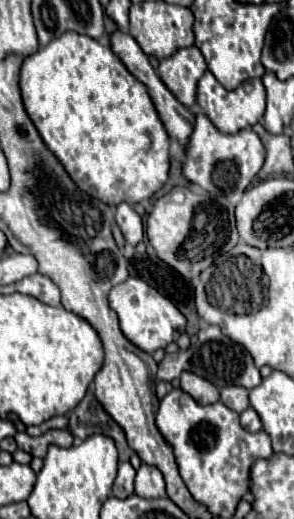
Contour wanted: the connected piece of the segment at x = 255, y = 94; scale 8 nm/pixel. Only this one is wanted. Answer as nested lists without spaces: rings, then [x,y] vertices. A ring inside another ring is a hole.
[[[206,72],[198,82],[198,104],[208,114],[212,124],[226,134],[236,134],[242,128],[250,128],[264,116],[266,108],[266,90],[260,78],[250,78],[244,84],[240,84],[236,90],[226,90],[212,72]]]

